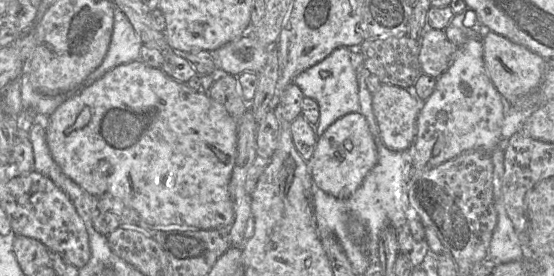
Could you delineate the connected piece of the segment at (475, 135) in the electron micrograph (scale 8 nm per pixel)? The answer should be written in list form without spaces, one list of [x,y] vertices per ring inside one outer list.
[[[473,38],[458,47],[449,67],[437,78],[433,93],[424,101],[418,114],[412,175],[413,169],[416,171],[428,171],[465,152],[477,150],[491,153],[499,146],[501,141],[506,106],[504,99],[488,76],[483,58],[482,39]]]

